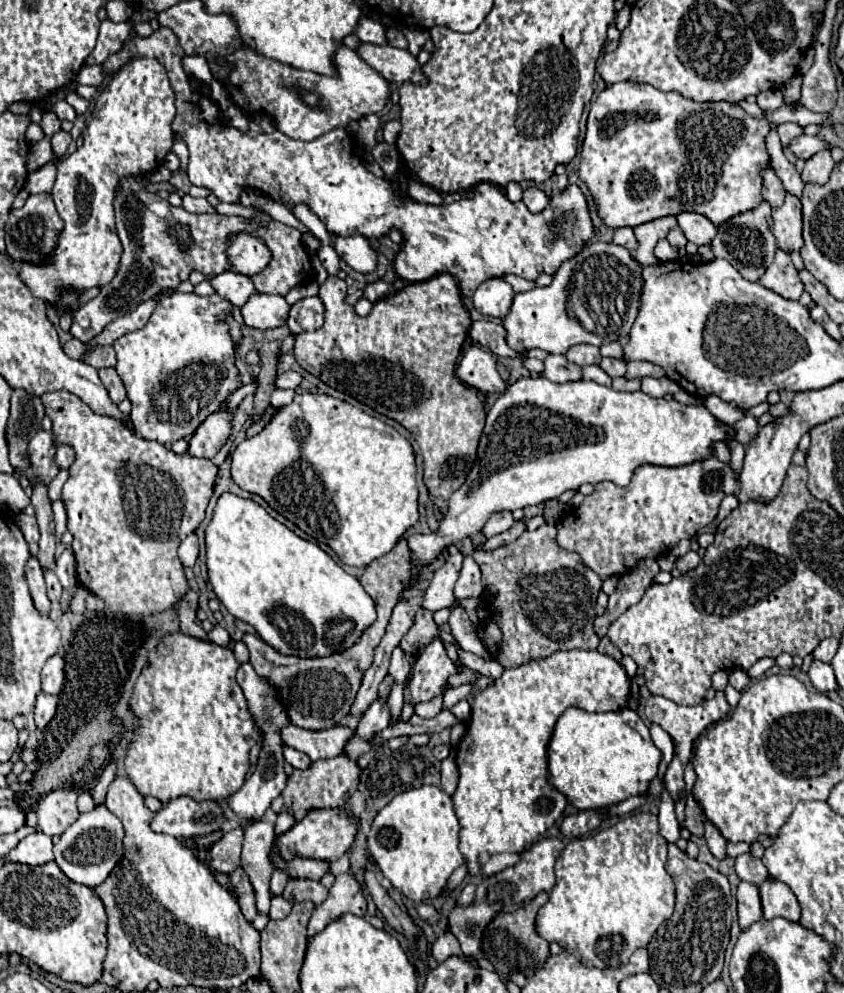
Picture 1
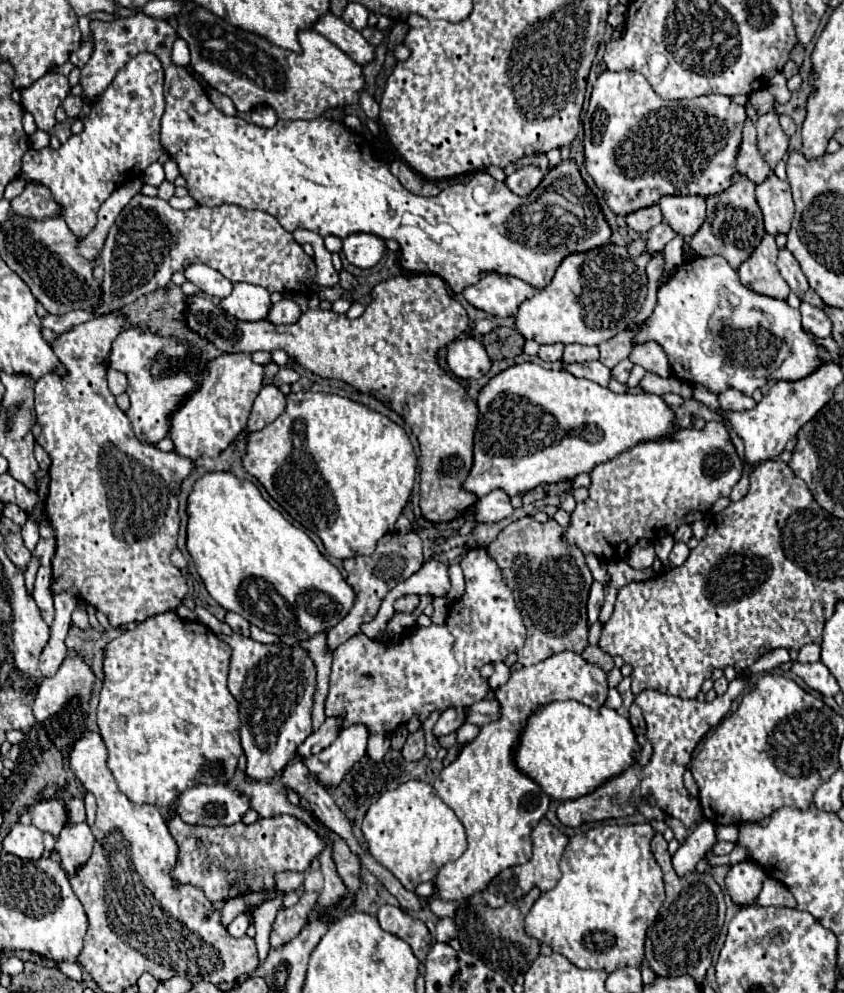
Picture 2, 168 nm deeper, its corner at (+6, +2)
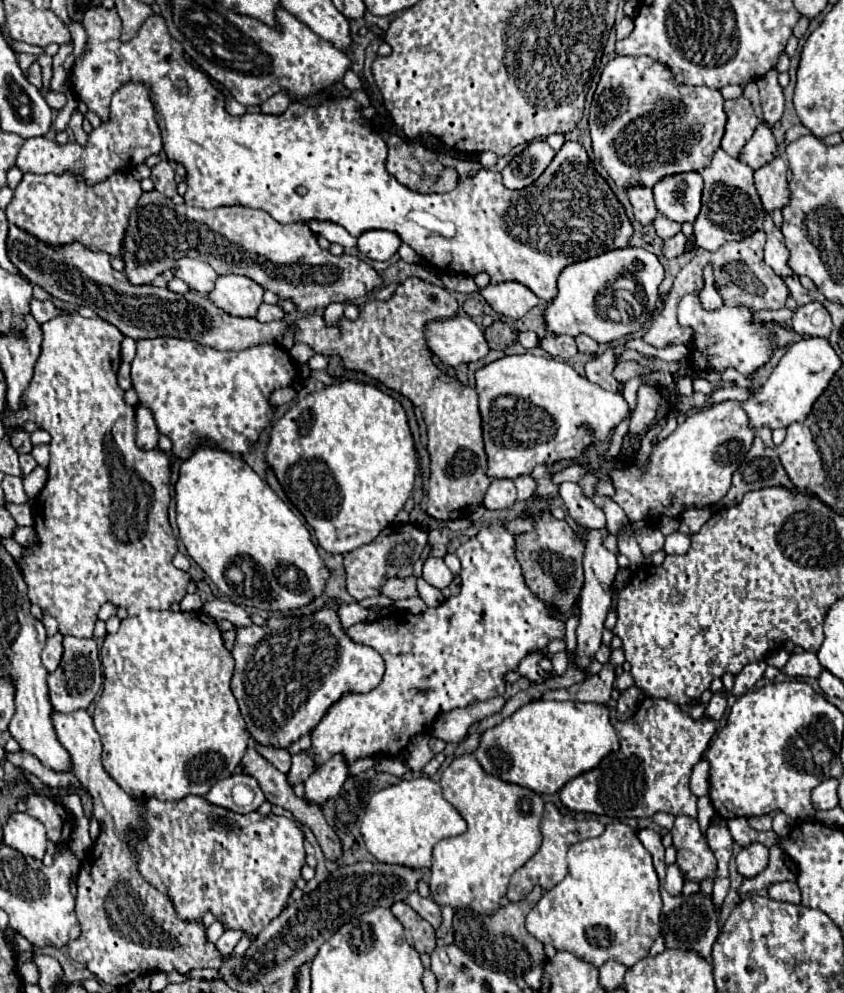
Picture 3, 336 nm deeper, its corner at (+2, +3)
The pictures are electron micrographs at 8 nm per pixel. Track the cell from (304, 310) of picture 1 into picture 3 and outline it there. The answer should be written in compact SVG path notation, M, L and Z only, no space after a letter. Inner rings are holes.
M262 303L262 305L260 305L260 309L258 309L256 319L258 319L258 321L280 321L280 319L284 319L284 315L286 315L286 313L284 313L284 309L282 309L282 307Z

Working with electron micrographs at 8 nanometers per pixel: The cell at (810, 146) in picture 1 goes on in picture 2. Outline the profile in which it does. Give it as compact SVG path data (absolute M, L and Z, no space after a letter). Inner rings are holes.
M774 110L760 116L756 128L758 128L758 150L762 158L768 162L768 166L774 170L776 164L788 152L788 136L782 132L778 124L778 114Z

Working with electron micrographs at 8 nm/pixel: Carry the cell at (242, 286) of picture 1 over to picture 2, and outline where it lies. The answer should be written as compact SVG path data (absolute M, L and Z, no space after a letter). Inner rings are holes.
M194 264L188 266L184 270L184 276L198 286L198 290L202 290L206 296L218 296L218 298L226 298L232 290L232 282L228 278L224 278L222 274L218 274L218 270L210 268L210 266L202 266L202 264Z

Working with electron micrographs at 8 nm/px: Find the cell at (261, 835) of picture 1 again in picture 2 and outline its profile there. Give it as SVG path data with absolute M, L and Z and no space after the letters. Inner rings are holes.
M276 892L276 896L272 900L266 900L262 902L260 908L254 910L254 928L256 928L256 946L258 946L258 958L260 962L266 960L268 956L268 950L270 950L270 928L272 928L272 922L276 918L276 914L284 908L282 906L282 898L284 898L284 892Z

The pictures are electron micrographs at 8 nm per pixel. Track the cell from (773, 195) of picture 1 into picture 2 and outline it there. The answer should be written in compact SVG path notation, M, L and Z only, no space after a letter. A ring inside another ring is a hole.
M746 118L746 126L742 130L742 142L738 148L738 172L746 174L754 184L760 184L770 174L770 166L764 162L756 148L756 126L750 118Z

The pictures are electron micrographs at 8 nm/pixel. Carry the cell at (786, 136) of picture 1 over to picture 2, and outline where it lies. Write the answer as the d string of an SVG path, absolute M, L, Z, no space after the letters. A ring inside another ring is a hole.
M778 72L778 74L770 80L768 90L770 90L770 94L774 96L776 102L782 102L782 104L784 104L784 102L790 100L790 90L786 88L786 78L784 78L782 72Z

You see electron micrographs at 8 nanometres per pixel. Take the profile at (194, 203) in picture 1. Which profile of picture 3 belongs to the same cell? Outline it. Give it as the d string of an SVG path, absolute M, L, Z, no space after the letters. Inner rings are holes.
M162 159L156 167L152 167L152 175L150 175L152 183L156 185L156 189L160 193L164 193L166 197L174 197L176 195L176 181L174 181L174 169L172 163L168 159Z

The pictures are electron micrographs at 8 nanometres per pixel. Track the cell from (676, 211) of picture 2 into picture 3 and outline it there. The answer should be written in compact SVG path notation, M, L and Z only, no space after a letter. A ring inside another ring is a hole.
M700 173L664 177L658 185L654 185L654 201L658 211L676 223L692 223L700 213L702 185L704 181Z

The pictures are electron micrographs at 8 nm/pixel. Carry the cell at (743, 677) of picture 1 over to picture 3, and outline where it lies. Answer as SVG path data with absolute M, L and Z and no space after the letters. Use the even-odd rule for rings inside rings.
M722 689L722 691L714 693L714 697L710 699L704 715L706 715L706 717L718 717L718 719L720 719L720 717L724 715L726 707L728 707L728 693L726 693L726 689Z

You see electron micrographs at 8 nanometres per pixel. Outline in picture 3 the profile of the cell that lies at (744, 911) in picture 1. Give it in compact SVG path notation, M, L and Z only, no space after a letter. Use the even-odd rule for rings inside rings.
M750 845L736 855L738 873L746 879L754 879L768 867L768 849L764 845Z

